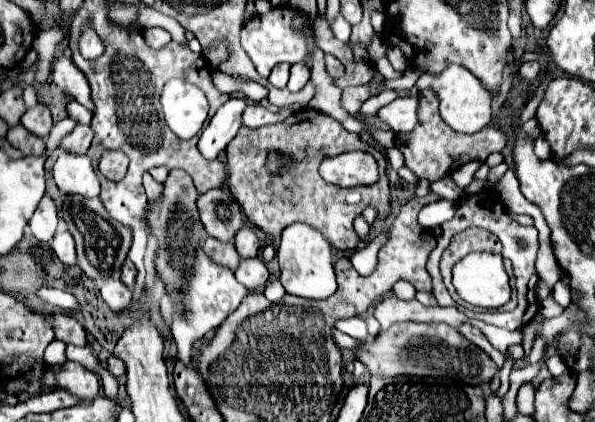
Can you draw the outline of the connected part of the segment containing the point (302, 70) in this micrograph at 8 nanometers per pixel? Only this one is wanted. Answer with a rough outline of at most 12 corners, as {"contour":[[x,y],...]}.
{"contour":[[298,62],[290,70],[288,90],[298,92],[310,80],[310,66]]}

